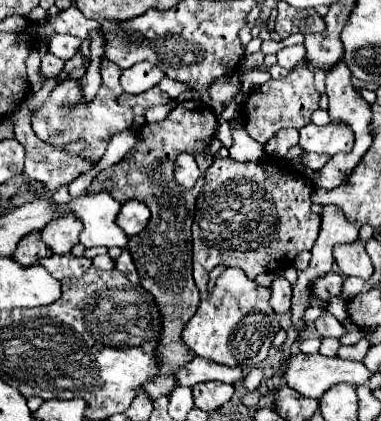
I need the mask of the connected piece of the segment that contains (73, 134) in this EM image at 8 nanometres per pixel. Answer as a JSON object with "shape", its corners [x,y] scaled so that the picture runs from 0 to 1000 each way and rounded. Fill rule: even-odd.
{"shape":[[[281,138],[265,147],[265,214],[260,223],[239,238],[239,242],[218,242],[218,204],[207,185],[176,185],[160,190],[129,223],[129,233],[118,238],[118,247],[92,266],[81,295],[92,318],[129,337],[134,347],[144,347],[150,356],[176,356],[181,342],[202,337],[202,333],[223,333],[223,356],[213,356],[202,371],[213,375],[234,375],[239,390],[249,390],[281,356],[281,337],[297,318],[339,309],[349,299],[349,261],[339,252],[318,252],[307,242],[307,233],[323,223],[323,209],[312,200],[312,181],[318,181],[318,162],[302,157],[297,147],[286,147]]]}

